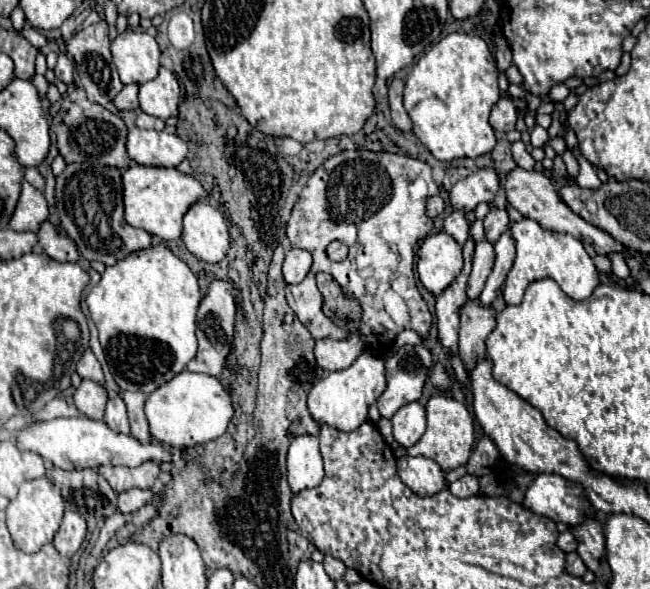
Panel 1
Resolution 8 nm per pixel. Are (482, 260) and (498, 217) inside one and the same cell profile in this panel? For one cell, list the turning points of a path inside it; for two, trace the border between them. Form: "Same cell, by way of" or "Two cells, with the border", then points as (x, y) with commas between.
Two cells, with the border (482, 220), (482, 222), (484, 223), (485, 239), (487, 239), (489, 243), (494, 244)

